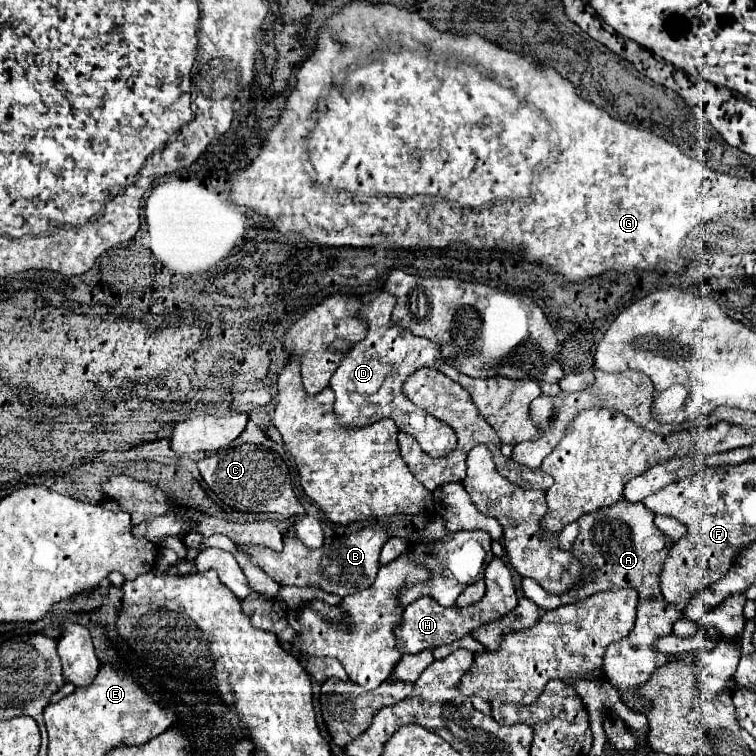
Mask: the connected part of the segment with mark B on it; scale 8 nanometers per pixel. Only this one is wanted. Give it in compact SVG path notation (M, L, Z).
M365 528L351 536L337 538L331 544L321 546L319 550L307 548L295 536L283 538L281 552L273 552L269 548L259 548L259 546L237 546L237 548L239 552L247 554L255 566L265 570L265 574L273 578L279 586L313 586L315 584L325 592L349 596L373 584L379 570L379 552L387 540L389 540L389 534L383 528Z

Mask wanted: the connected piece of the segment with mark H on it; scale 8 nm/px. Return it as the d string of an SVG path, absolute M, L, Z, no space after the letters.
M493 558L487 564L485 584L487 584L487 592L485 592L483 600L469 606L469 608L443 608L431 596L423 596L423 598L415 600L413 604L409 604L403 612L403 624L397 628L399 652L401 654L415 654L421 650L433 650L437 646L451 644L451 642L461 640L463 636L471 634L473 630L477 630L493 620L499 620L503 614L507 614L515 608L517 596L515 596L513 576L501 558Z

